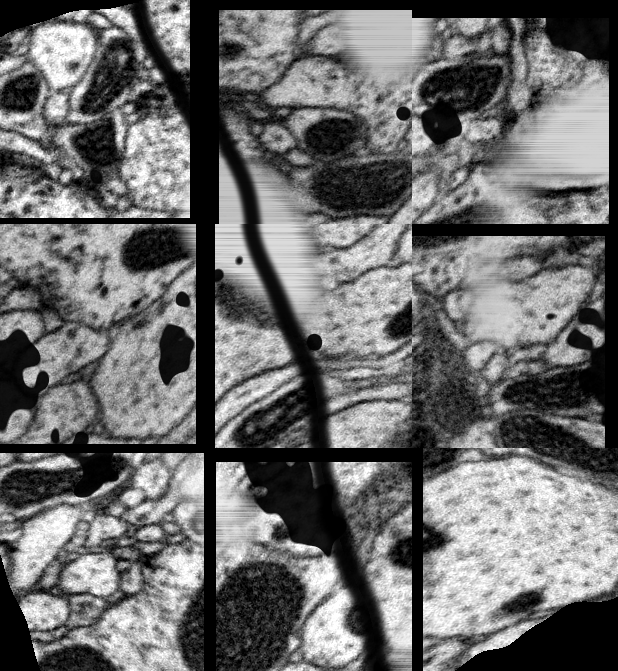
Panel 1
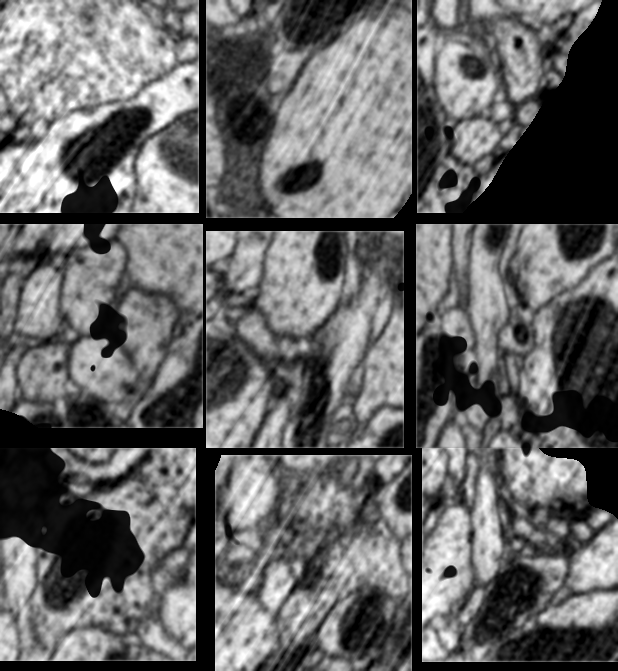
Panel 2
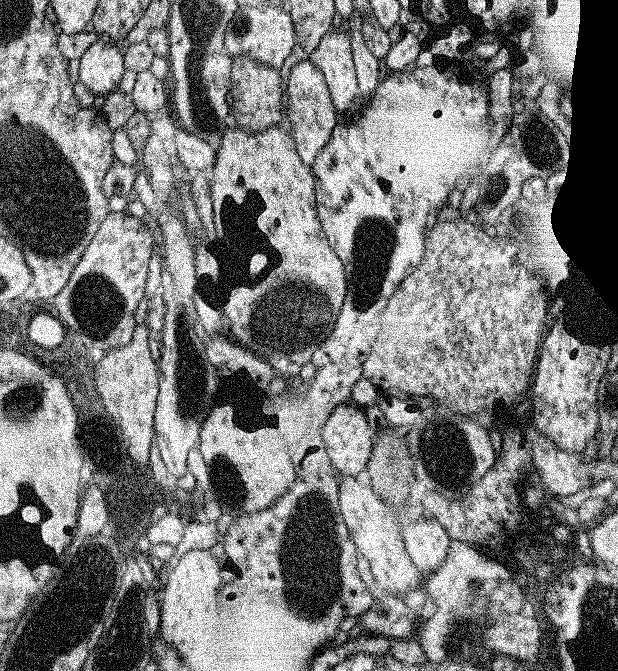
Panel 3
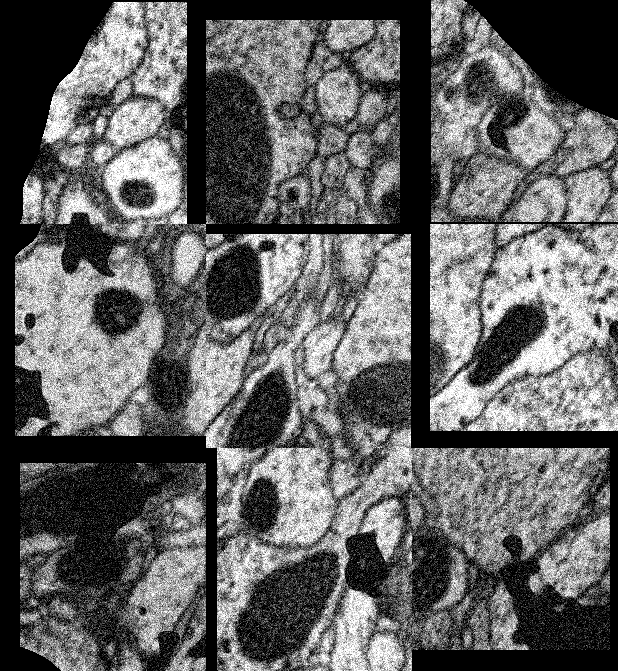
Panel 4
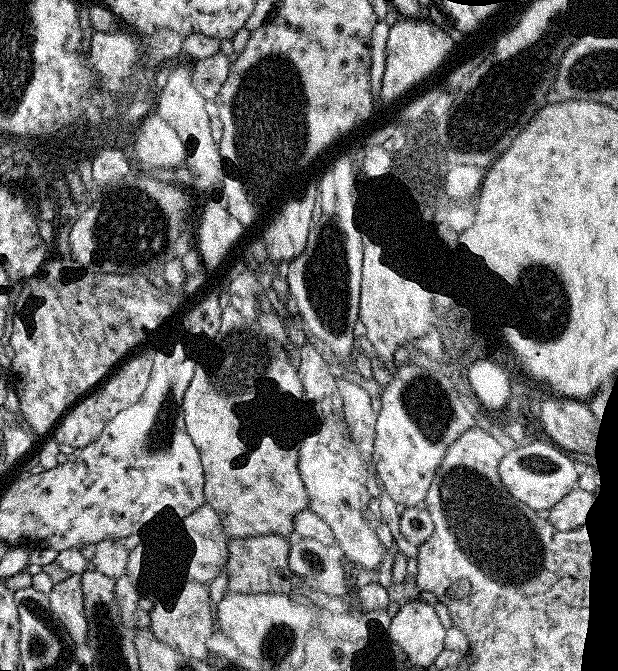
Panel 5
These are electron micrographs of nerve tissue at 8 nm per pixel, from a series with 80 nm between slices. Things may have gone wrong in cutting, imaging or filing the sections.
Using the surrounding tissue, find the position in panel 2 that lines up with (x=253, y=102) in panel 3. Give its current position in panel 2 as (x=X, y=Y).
(x=156, y=319)

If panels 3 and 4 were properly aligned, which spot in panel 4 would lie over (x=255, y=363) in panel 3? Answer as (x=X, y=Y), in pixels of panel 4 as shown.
(x=338, y=421)

